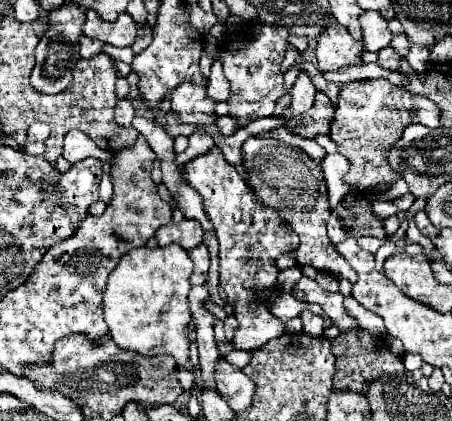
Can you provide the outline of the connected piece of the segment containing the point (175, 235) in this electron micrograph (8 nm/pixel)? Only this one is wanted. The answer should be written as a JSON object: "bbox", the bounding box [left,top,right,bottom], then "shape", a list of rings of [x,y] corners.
{"bbox":[155,220,203,252],"shape":[[[183,220],[179,224],[171,222],[167,226],[161,226],[155,232],[155,240],[159,246],[169,246],[169,242],[175,242],[187,252],[193,250],[197,244],[201,244],[201,236],[203,236],[203,230],[197,220]]]}

